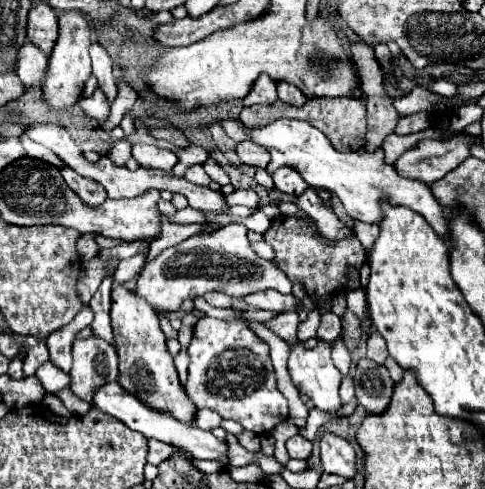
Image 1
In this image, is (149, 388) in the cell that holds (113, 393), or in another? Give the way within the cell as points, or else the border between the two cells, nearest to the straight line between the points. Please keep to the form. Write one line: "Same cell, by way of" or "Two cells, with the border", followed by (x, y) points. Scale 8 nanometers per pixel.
Two cells, with the border (117, 381), (124, 390), (137, 396), (144, 404), (167, 412), (184, 424), (192, 425), (194, 423)

